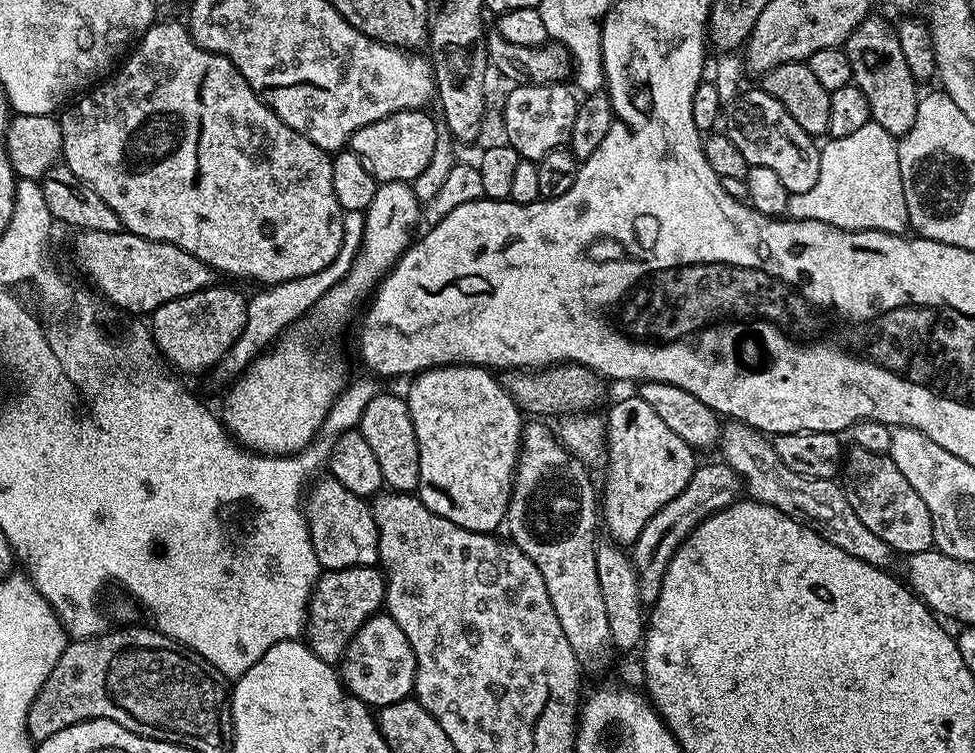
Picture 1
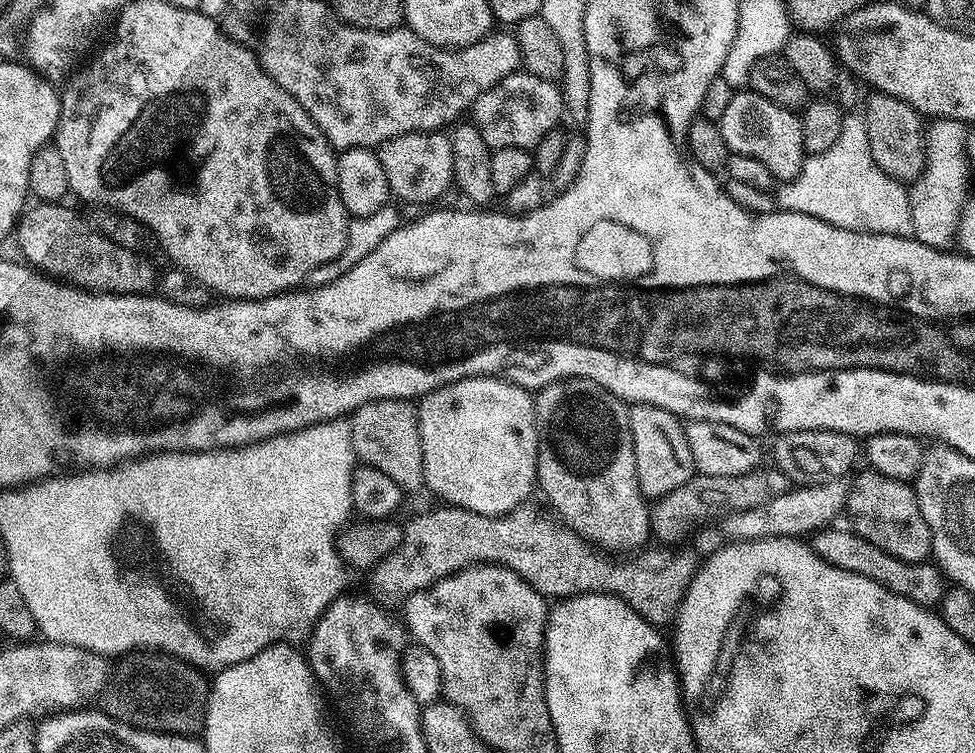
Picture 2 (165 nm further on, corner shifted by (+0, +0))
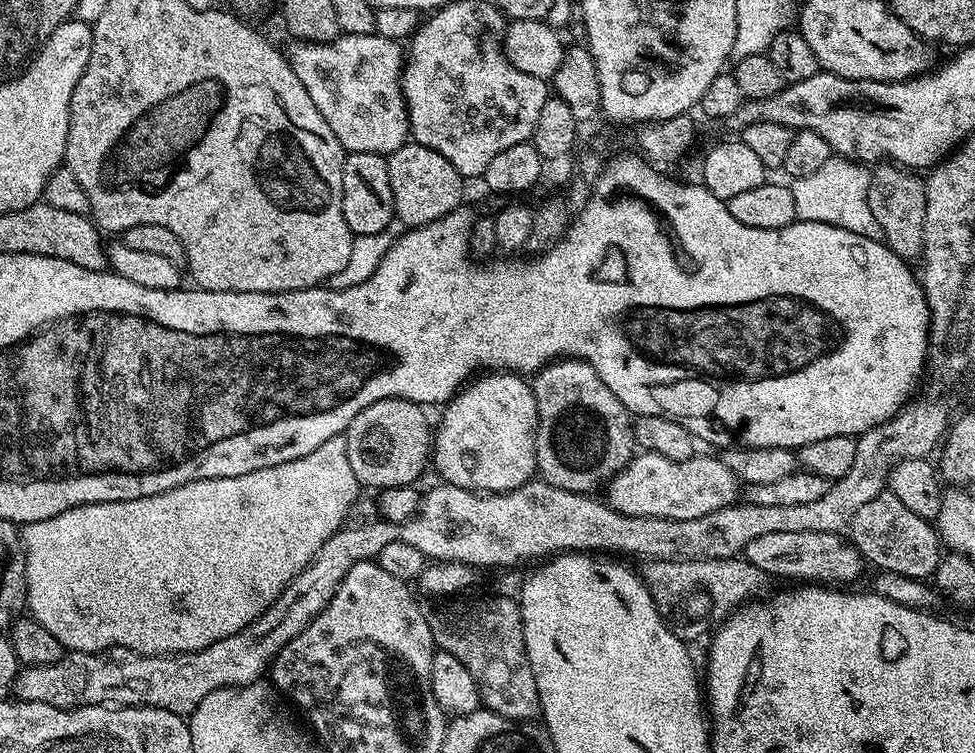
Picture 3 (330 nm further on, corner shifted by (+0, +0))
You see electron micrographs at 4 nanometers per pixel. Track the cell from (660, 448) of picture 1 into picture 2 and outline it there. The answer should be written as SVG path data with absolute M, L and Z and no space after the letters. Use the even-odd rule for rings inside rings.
M633 404L628 409L630 434L634 442L634 466L638 470L638 486L645 498L659 498L678 490L682 482L694 475L690 446L686 442L684 424L662 406Z

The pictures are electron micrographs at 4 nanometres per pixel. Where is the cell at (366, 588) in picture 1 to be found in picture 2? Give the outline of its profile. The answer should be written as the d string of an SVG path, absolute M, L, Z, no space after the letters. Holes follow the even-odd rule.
M532 502L522 503L501 516L483 516L465 508L438 507L440 508L434 512L424 512L421 516L414 517L408 525L405 523L400 533L400 544L371 569L372 577L369 578L368 584L372 587L370 595L376 603L400 606L406 598L410 598L410 594L426 590L434 582L452 576L471 564L501 564L503 568L517 572L545 598L559 602L570 596L591 592L610 594L619 600L625 600L646 622L665 626L664 624L671 625L675 621L682 598L702 563L701 557L696 557L690 549L684 548L685 546L648 546L631 554L605 552L589 540L583 540L573 528L561 522L555 515L547 516L546 513L539 512Z

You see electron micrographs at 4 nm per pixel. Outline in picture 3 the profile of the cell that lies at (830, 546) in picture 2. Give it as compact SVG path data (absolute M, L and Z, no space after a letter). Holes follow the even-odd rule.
M814 530L793 534L762 534L744 547L743 559L749 560L758 570L762 570L769 578L781 576L788 582L819 582L824 586L848 586L866 569L864 555L857 550L851 539L841 533L818 534Z

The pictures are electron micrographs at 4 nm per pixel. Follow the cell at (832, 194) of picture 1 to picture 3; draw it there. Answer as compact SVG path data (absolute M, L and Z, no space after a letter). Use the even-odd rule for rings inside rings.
M833 155L819 170L814 170L814 174L797 176L791 181L797 217L810 222L838 226L842 230L862 234L871 240L883 241L882 226L878 226L878 218L870 214L868 191L871 177L871 171L863 163Z

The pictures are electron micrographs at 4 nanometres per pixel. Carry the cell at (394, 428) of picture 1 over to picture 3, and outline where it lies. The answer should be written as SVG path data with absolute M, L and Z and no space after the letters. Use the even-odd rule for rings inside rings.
M383 400L366 406L366 410L362 410L352 419L346 433L346 450L350 454L354 478L358 478L360 485L365 489L383 490L417 483L416 479L423 474L424 467L429 467L430 453L434 447L434 432L430 424L428 428L428 416L424 412L427 411L421 405L409 400Z

